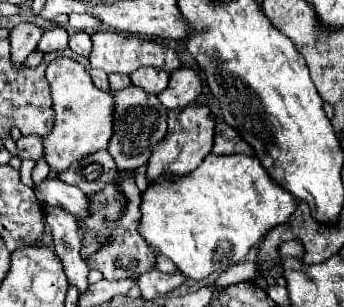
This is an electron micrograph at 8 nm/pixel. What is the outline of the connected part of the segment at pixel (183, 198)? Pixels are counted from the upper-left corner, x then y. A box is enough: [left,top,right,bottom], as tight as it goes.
[139,154,295,280]

